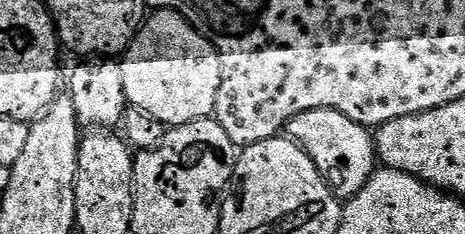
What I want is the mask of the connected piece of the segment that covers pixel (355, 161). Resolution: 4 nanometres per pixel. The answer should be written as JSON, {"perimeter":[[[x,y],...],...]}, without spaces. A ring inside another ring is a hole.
{"perimeter":[[[316,109],[303,115],[295,115],[289,121],[287,133],[313,160],[322,179],[329,184],[329,188],[338,198],[348,199],[355,196],[375,172],[379,158],[374,134],[366,126],[347,119],[347,115],[339,111]]]}

